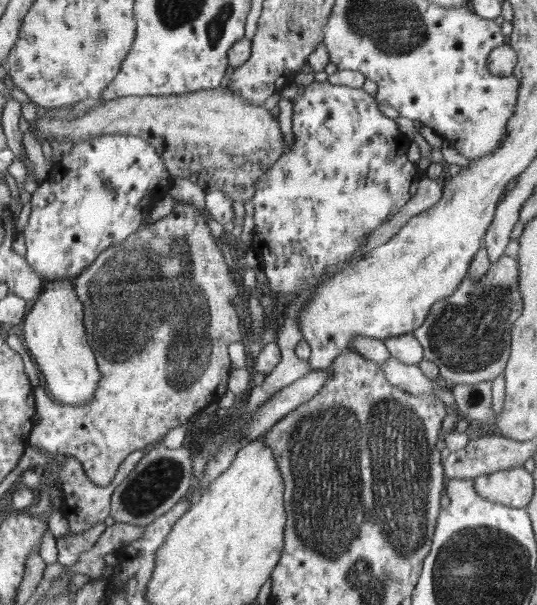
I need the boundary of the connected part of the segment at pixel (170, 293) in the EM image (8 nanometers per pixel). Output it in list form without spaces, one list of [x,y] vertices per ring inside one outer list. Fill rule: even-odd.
[[[180,200],[171,213],[157,221],[145,223],[135,234],[132,234],[124,243],[110,247],[97,258],[97,261],[90,265],[84,272],[75,279],[78,296],[85,304],[85,325],[89,336],[90,346],[93,347],[97,356],[99,369],[101,370],[100,386],[94,393],[92,400],[82,406],[72,407],[69,404],[56,402],[48,396],[44,388],[36,387],[34,390],[37,400],[37,413],[40,416],[40,423],[33,427],[30,445],[42,447],[47,452],[71,455],[76,457],[83,464],[83,469],[98,486],[108,486],[113,480],[120,465],[133,452],[142,449],[149,449],[158,444],[172,429],[182,425],[189,425],[202,412],[212,409],[214,404],[226,394],[229,389],[229,377],[231,375],[232,358],[229,353],[229,346],[232,343],[242,340],[242,328],[240,328],[240,316],[236,312],[237,307],[232,305],[232,300],[240,294],[230,268],[226,264],[226,258],[212,236],[210,228],[204,217],[198,213],[196,206]]]

